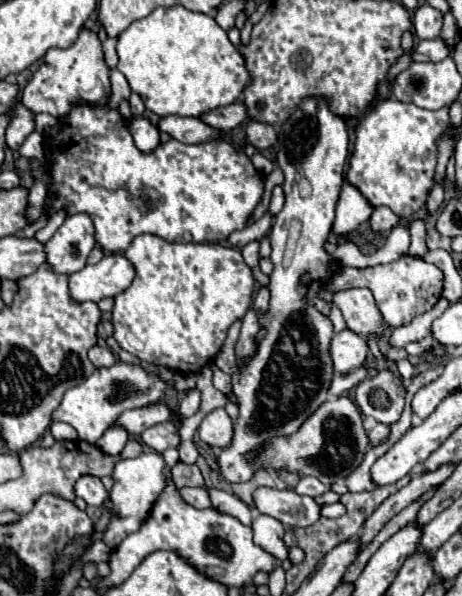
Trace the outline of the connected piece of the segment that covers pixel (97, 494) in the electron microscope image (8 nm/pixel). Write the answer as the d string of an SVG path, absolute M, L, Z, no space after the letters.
M82 475L76 481L74 489L76 489L76 497L82 497L92 507L100 507L108 499L108 491L104 489L102 481L94 475Z

